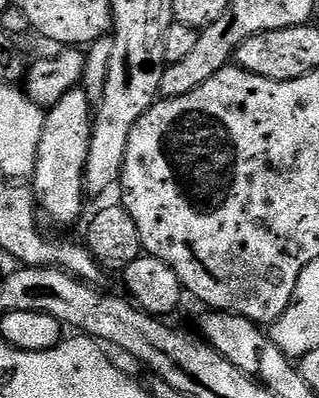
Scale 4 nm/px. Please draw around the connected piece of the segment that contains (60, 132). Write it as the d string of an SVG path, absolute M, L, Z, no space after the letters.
M82 87L65 93L61 102L46 109L43 118L43 133L37 146L33 191L40 209L46 215L48 212L59 224L75 224L83 212L83 172L87 169L92 123L93 105Z

